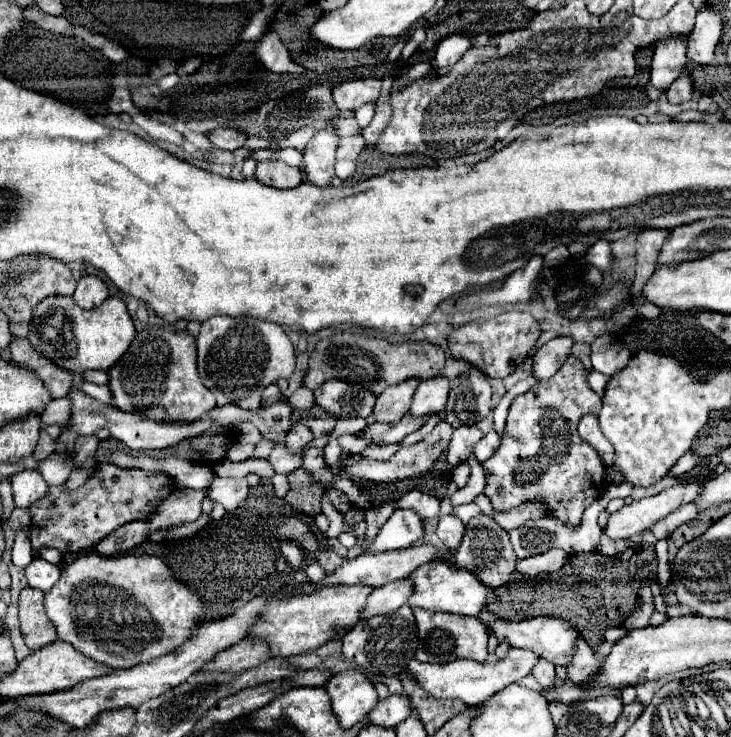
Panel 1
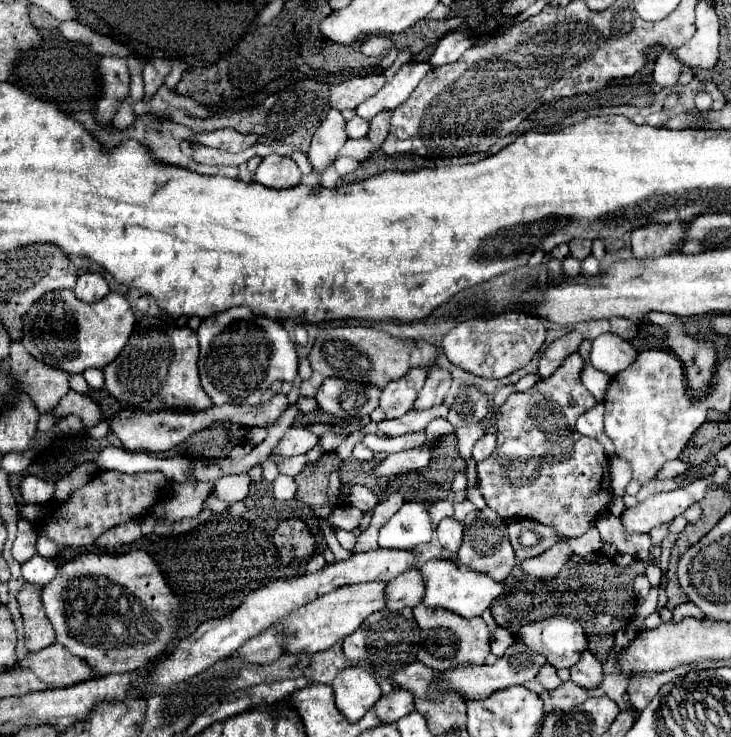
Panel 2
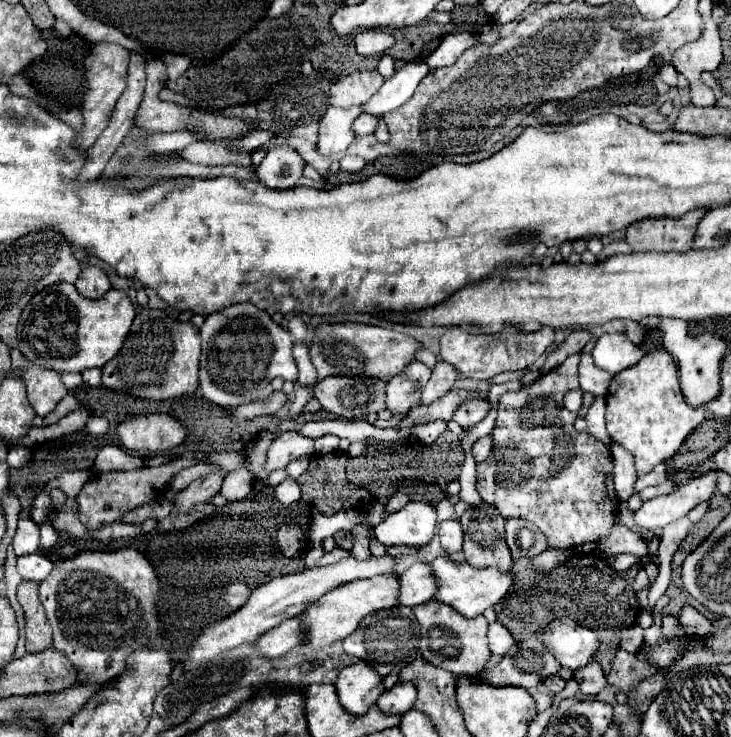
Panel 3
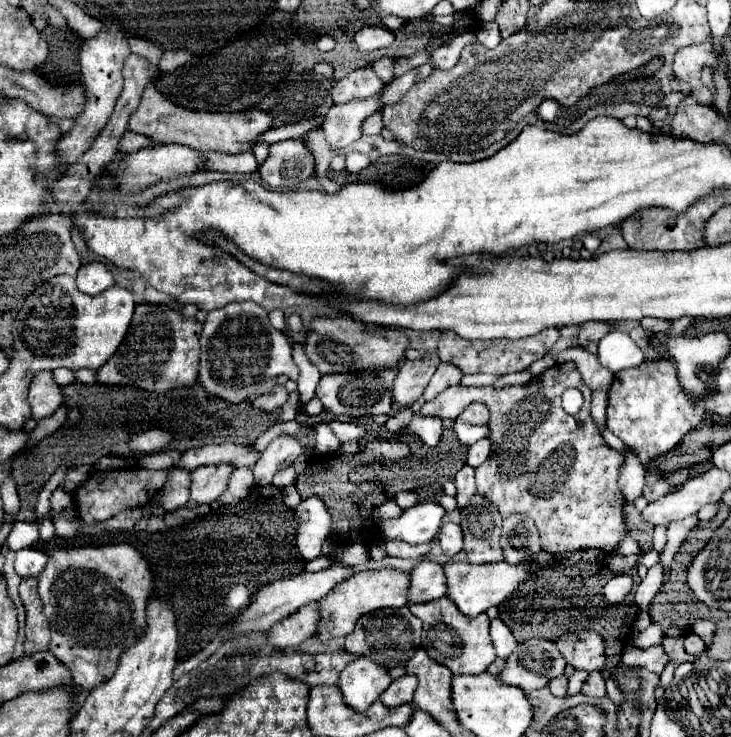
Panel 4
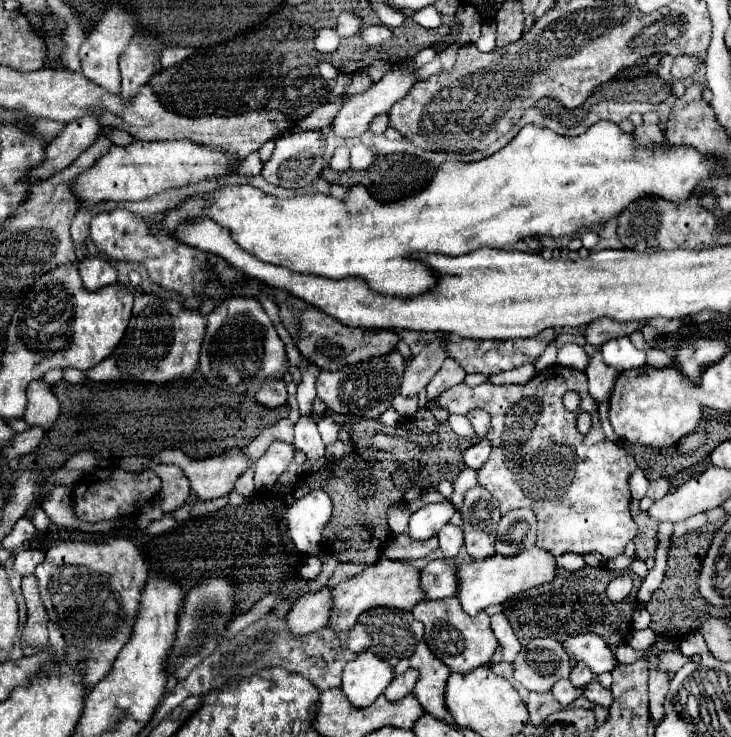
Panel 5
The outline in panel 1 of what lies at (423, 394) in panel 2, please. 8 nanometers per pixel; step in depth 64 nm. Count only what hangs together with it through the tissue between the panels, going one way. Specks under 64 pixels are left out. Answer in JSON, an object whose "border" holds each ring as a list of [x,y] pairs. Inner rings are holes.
{"border":[[[440,376],[440,380],[428,380],[428,384],[420,384],[410,406],[410,414],[414,418],[424,418],[436,414],[444,408],[448,398],[448,380]]]}

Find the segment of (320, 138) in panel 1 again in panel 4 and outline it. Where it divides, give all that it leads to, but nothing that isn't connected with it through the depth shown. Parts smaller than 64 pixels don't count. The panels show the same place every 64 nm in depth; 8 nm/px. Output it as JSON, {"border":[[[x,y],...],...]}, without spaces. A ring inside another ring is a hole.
{"border":[[[380,94],[368,100],[352,100],[348,104],[332,106],[320,126],[328,146],[334,150],[350,146],[354,140],[362,136],[360,132],[362,120],[376,110],[380,110]]]}

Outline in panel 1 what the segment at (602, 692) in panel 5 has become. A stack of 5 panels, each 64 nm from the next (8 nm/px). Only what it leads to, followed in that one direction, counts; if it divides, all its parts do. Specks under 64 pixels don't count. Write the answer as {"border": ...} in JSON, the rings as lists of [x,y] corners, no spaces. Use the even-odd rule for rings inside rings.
{"border":[[[578,636],[574,656],[572,656],[570,664],[566,666],[568,678],[572,682],[584,682],[596,668],[598,668],[598,660],[594,658],[592,648],[586,644],[586,640],[582,636]]]}

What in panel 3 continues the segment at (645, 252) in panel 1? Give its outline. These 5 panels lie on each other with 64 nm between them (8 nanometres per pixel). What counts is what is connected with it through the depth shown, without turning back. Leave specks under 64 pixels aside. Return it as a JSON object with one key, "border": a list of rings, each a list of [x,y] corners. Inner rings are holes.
{"border":[[[690,212],[680,220],[642,220],[642,224],[628,228],[626,240],[632,252],[686,252],[692,248],[692,236],[700,216],[704,216],[704,212]]]}

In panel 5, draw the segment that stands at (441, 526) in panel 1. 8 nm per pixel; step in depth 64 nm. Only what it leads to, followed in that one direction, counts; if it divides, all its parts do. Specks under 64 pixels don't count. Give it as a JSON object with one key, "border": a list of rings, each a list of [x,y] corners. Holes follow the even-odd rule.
{"border":[[[446,524],[444,528],[442,528],[442,532],[438,534],[438,540],[440,540],[440,550],[442,550],[442,554],[444,554],[444,558],[454,558],[454,556],[458,556],[458,552],[460,552],[460,548],[462,548],[462,530],[458,528],[458,526],[454,526],[454,524]]]}

